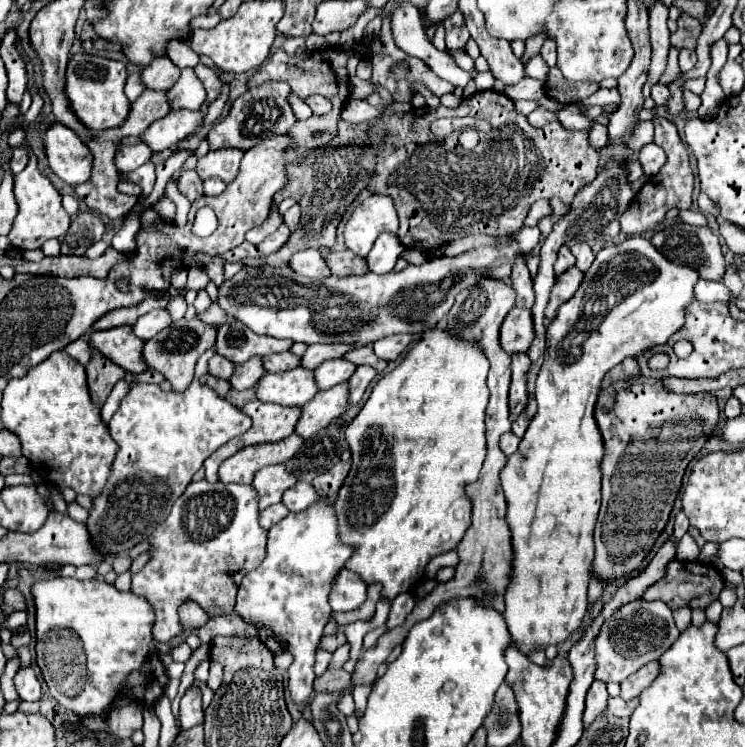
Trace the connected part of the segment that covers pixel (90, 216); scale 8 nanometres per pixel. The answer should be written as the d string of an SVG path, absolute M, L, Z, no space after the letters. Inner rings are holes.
M82 211L78 217L72 221L68 233L60 237L62 245L62 255L82 255L86 249L102 239L104 233L104 223L94 211Z

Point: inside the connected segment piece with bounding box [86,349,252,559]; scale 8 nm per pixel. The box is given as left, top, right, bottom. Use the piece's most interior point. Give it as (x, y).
(164, 438)

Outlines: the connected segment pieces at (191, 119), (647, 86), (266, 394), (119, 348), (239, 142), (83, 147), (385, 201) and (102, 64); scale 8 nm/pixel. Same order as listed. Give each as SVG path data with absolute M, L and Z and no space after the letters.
M176 111L176 113L168 113L166 117L158 119L156 123L152 123L144 135L142 141L148 143L148 147L152 151L164 151L170 149L172 145L180 143L186 135L190 135L198 123L202 121L204 113L200 111Z
M656 3L650 11L650 43L652 43L652 65L648 71L648 81L644 83L642 95L648 99L650 89L660 81L670 48L670 31L667 26L668 14L662 11L662 3Z
M304 367L284 373L266 373L256 383L258 401L278 403L284 407L302 407L314 397L314 393L318 393L314 373Z
M114 327L108 331L92 331L90 345L106 359L120 365L124 371L142 373L148 369L146 363L142 363L144 341L134 335L132 327Z
M282 81L264 83L262 87L248 89L244 95L240 95L232 103L232 109L226 115L226 119L222 119L214 127L210 127L210 133L208 133L208 139L206 139L208 145L210 145L210 151L222 149L222 147L234 147L234 149L246 151L266 137L284 135L288 131L288 125L296 123L296 117L294 117L290 105L286 101L288 93L290 93L290 85L282 83Z
M52 123L44 133L44 147L50 169L68 185L90 179L92 155L88 145L66 125Z
M370 195L350 215L344 227L344 245L358 257L366 257L380 233L396 233L398 215L386 195Z
M74 53L66 67L64 91L78 121L84 123L84 127L88 127L90 131L104 131L122 125L130 111L130 103L124 95L124 83L126 83L124 63L90 53Z

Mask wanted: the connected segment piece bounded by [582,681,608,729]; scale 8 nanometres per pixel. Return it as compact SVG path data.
M594 681L592 687L588 689L588 695L586 695L586 711L584 711L584 715L582 715L582 725L584 725L584 729L590 727L590 723L606 709L606 701L608 701L606 683Z

